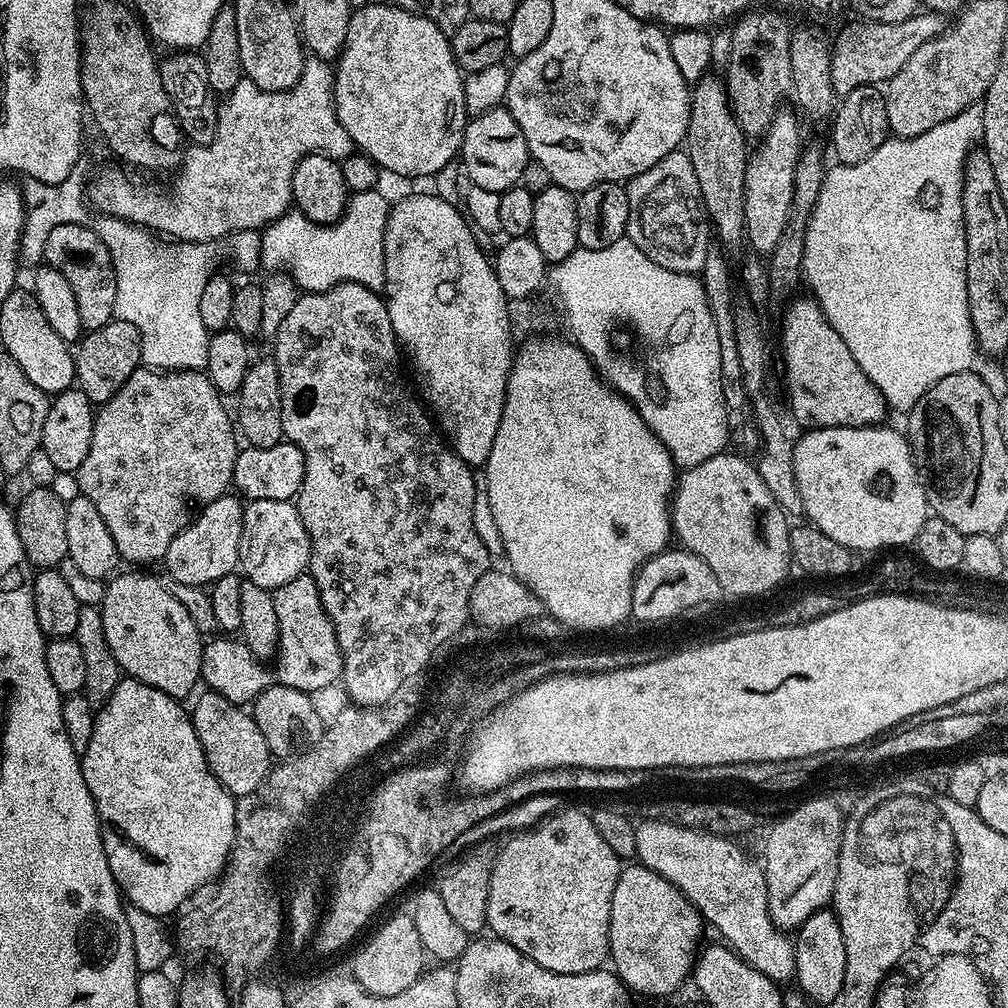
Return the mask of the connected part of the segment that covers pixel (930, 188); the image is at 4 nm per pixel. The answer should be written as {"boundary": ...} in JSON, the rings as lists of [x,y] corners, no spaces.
{"boundary":[[[973,106],[962,110],[956,117],[933,126],[917,137],[889,138],[884,145],[870,158],[862,162],[845,167],[844,176],[848,180],[860,180],[860,188],[864,191],[864,204],[868,208],[824,208],[817,206],[812,210],[812,217],[808,220],[808,232],[804,235],[804,266],[802,280],[814,297],[824,316],[838,334],[842,334],[842,342],[850,346],[850,354],[854,354],[854,362],[862,366],[862,374],[874,382],[874,386],[884,395],[884,403],[889,409],[897,408],[900,414],[907,414],[909,410],[934,386],[934,382],[942,382],[950,374],[967,372],[973,367],[972,359],[978,356],[976,335],[970,322],[970,306],[966,298],[966,230],[964,229],[964,215],[962,214],[962,190],[964,189],[964,174],[966,161],[973,151],[972,143],[979,141],[984,134],[983,107]]]}

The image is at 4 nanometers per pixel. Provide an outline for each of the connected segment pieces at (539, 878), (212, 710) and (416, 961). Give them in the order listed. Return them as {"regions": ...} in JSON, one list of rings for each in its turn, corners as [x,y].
{"regions":[[[[560,810],[555,815],[551,815],[547,819],[541,821],[536,827],[527,831],[518,831],[509,835],[508,840],[496,853],[496,865],[490,874],[490,894],[488,895],[488,922],[487,927],[492,928],[491,935],[493,937],[510,942],[510,946],[514,946],[514,950],[518,950],[522,954],[526,954],[526,958],[530,958],[534,962],[538,962],[538,966],[542,966],[551,972],[558,974],[586,974],[592,972],[595,968],[604,968],[606,961],[609,959],[608,951],[608,935],[610,934],[610,910],[612,909],[612,895],[614,894],[614,886],[618,882],[622,871],[622,860],[614,854],[614,850],[610,850],[610,846],[606,846],[606,841],[602,838],[602,834],[598,834],[598,830],[594,826],[591,815],[584,812],[565,812]]],[[[204,690],[200,692],[190,715],[194,734],[198,734],[198,742],[202,746],[202,754],[206,754],[206,762],[221,786],[233,798],[258,790],[273,767],[274,757],[266,746],[266,738],[262,738],[262,730],[258,730],[258,722],[254,722],[251,711],[230,702],[230,698],[222,698],[222,694]]],[[[411,915],[392,916],[368,941],[364,949],[356,956],[352,964],[351,979],[358,981],[362,990],[375,996],[390,998],[394,994],[402,994],[425,971],[426,953],[422,946],[422,938],[418,938],[418,929],[414,926]]]]}

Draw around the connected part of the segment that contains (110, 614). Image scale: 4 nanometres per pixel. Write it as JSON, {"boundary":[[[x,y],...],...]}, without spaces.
{"boundary":[[[144,570],[128,571],[132,572],[121,571],[105,583],[104,597],[98,605],[102,614],[102,630],[106,630],[106,642],[110,645],[114,658],[118,658],[118,666],[125,677],[141,680],[171,696],[185,698],[197,691],[201,683],[200,671],[205,646],[202,634],[194,622],[190,622],[190,614],[186,614],[182,602],[170,594],[165,581],[160,581],[156,576],[147,576],[144,573],[147,571]]]}

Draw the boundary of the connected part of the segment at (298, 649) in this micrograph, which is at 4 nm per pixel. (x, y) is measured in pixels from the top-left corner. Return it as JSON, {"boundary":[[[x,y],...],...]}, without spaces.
{"boundary":[[[305,574],[294,578],[294,582],[286,582],[286,586],[275,589],[274,614],[278,614],[278,634],[280,635],[280,646],[274,658],[283,672],[278,676],[279,683],[309,694],[315,694],[323,688],[330,687],[335,680],[337,683],[344,674],[344,659],[342,650],[338,646],[336,628],[322,606],[322,598],[318,594],[318,586],[314,578]]]}

